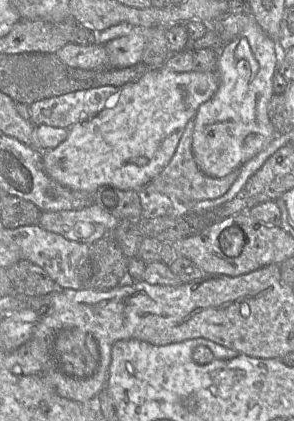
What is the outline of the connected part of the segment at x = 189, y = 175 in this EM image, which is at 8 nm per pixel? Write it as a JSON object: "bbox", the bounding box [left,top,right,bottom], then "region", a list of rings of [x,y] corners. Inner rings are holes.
{"bbox":[148,117,240,212],"region":[[[195,117],[188,121],[177,149],[167,166],[148,185],[154,190],[167,195],[173,202],[174,212],[184,212],[186,204],[201,200],[214,199],[224,195],[237,179],[240,171],[236,169],[224,177],[212,177],[200,170],[192,152]]]}

